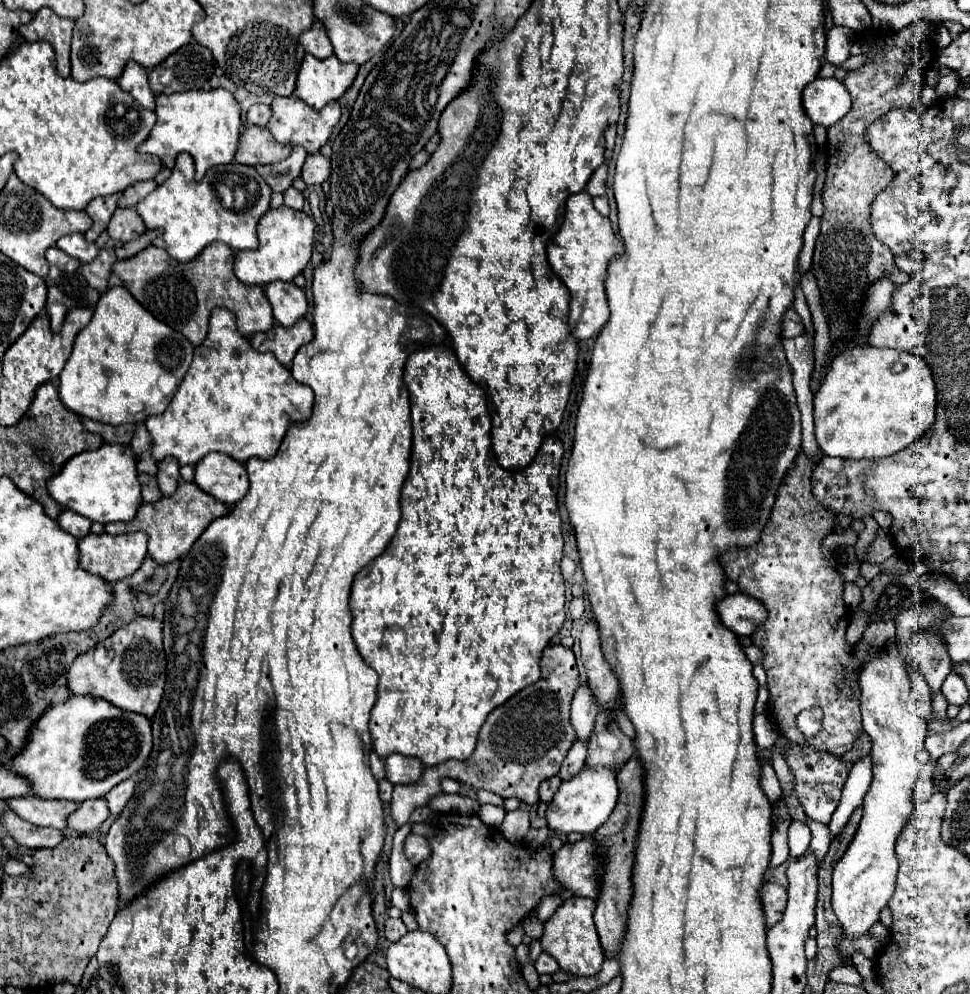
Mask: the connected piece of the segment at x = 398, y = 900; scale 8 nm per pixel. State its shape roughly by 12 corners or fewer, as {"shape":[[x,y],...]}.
{"shape":[[394,888],[392,906],[407,910],[410,908],[408,892]]}

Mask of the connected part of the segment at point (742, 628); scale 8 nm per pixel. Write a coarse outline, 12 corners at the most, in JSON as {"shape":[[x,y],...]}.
{"shape":[[746,594],[726,596],[716,608],[724,626],[752,636],[768,618]]}

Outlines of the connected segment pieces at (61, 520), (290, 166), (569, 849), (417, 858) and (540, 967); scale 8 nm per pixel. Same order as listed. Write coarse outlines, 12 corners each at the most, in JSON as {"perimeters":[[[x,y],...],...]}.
{"perimeters":[[[64,510],[58,524],[74,538],[90,532],[90,520]],[[304,150],[286,160],[258,166],[256,172],[274,192],[284,192],[300,176]],[[592,836],[564,844],[552,874],[574,896],[596,898]],[[408,834],[404,854],[412,864],[420,864],[430,856],[424,836]],[[546,952],[536,960],[538,974],[554,974],[560,970],[558,962]]]}

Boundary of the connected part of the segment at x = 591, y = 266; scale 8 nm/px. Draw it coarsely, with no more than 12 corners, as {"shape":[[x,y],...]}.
{"shape":[[592,196],[568,198],[546,252],[570,292],[576,340],[594,338],[610,314],[608,264],[624,242]]}

